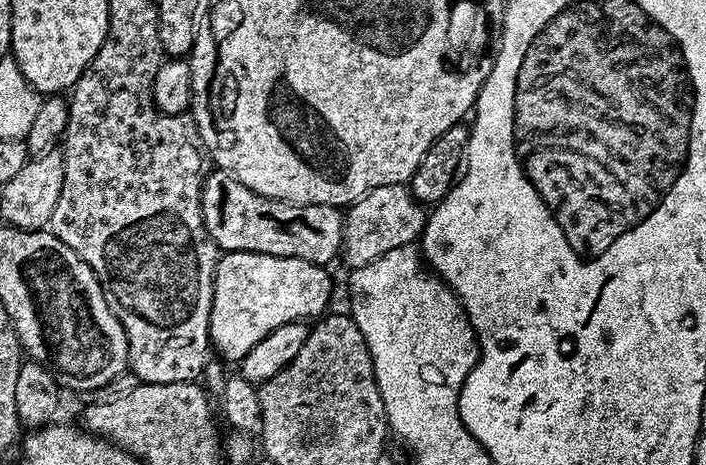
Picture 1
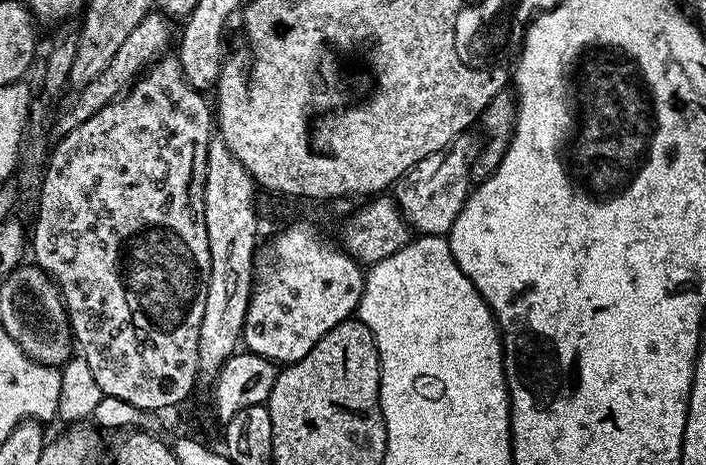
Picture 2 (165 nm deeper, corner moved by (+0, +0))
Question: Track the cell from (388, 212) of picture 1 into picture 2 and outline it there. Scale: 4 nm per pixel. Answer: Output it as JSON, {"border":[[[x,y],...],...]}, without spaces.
{"border":[[[471,135],[455,136],[434,154],[422,158],[394,185],[394,199],[409,229],[421,236],[447,236],[470,195],[468,166],[474,155]]]}

